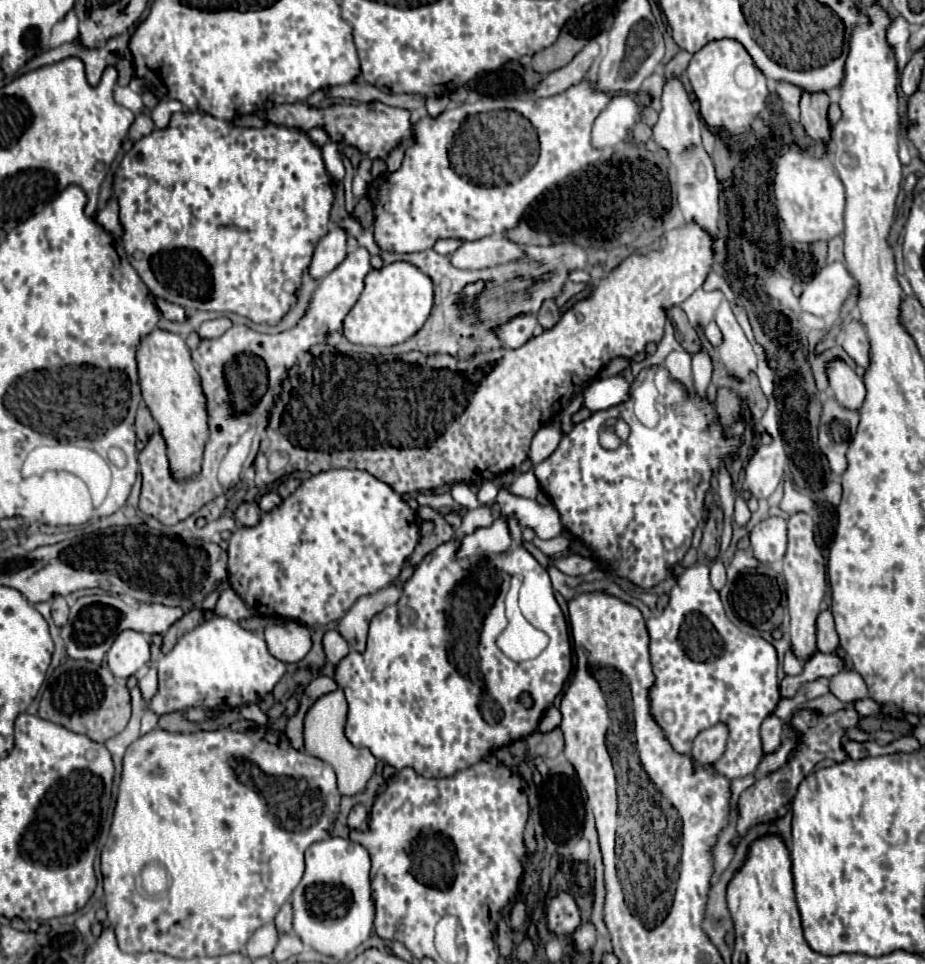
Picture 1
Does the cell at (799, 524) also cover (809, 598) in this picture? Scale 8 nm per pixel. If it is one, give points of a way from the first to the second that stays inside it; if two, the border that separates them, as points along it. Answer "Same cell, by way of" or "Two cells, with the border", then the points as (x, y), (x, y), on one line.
Same cell, by way of (811, 556), (813, 595)

